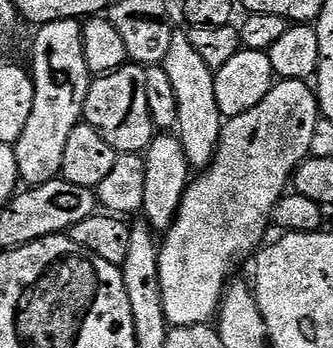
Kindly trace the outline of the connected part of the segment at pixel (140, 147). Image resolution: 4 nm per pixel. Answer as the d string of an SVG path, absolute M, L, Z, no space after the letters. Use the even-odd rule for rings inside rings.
M128 64L117 68L108 74L100 74L92 81L87 89L85 104L83 105L82 121L91 126L113 148L116 155L120 154L143 154L151 139L157 131L149 116L149 104L145 100L145 69L138 64Z

